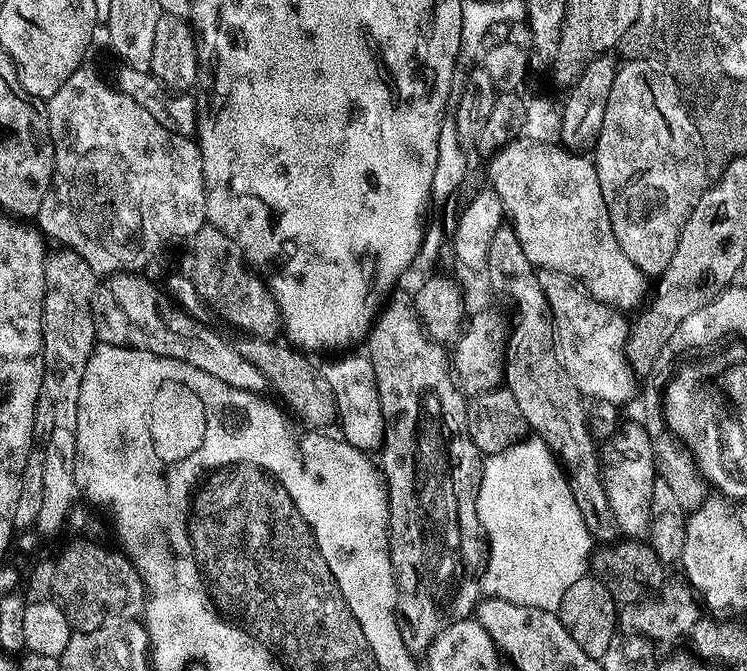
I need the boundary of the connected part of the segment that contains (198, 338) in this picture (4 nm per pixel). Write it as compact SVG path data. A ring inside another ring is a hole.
M118 272L105 280L108 281L105 284L103 281L92 293L92 317L99 343L123 344L166 358L190 362L190 366L206 370L206 374L213 378L251 392L260 392L265 387L262 370L258 370L258 366L250 366L235 343L227 344L214 329L196 320L200 318L169 299L163 287L155 288L144 274Z

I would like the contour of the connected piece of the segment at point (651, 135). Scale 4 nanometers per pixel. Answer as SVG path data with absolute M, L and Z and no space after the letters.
M624 60L617 67L616 77L610 86L610 94L606 102L606 114L602 118L602 130L596 139L594 163L598 174L598 186L602 186L602 198L606 202L606 210L610 216L610 226L614 230L614 238L618 238L618 246L622 246L622 254L626 254L626 258L630 258L647 277L660 278L670 266L675 251L678 250L679 236L682 234L687 219L690 218L691 212L695 209L699 199L702 198L705 189L709 187L708 168L710 168L710 162L704 157L704 147L702 146L702 138L696 129L696 121L689 115L684 103L680 101L676 89L661 73L644 60Z

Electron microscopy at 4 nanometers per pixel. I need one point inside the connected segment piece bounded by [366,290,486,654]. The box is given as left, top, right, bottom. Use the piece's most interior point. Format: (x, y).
(438, 548)

